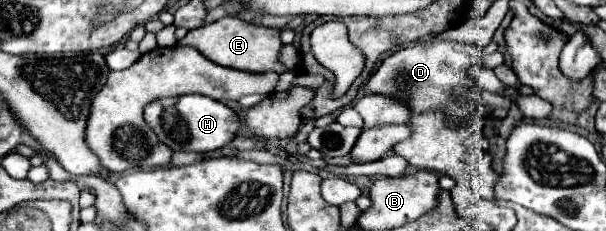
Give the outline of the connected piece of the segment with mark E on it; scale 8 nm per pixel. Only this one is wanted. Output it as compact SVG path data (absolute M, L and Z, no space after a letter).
M227 16L227 18L221 18L221 20L211 22L207 26L201 26L197 30L189 30L189 34L181 42L177 42L177 46L193 46L205 58L213 60L215 64L237 68L237 70L247 70L247 72L273 70L277 74L289 72L285 68L285 64L279 62L279 52L283 48L283 42L279 38L279 30L251 24L251 22L245 22L241 18Z

